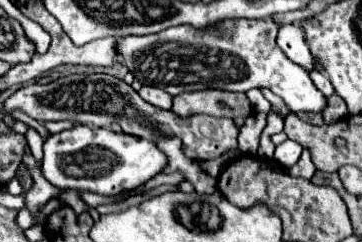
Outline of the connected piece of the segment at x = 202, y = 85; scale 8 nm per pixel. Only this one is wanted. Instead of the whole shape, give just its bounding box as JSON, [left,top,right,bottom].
[115,18,325,112]

